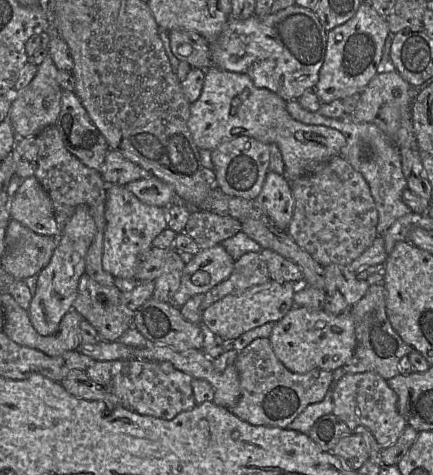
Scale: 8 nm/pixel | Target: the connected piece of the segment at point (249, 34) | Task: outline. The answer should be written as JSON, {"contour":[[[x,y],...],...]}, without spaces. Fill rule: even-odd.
{"contour":[[[293,5],[264,17],[252,15],[246,20],[229,19],[218,38],[209,44],[211,65],[222,70],[248,75],[258,88],[265,88],[285,101],[298,100],[307,89],[315,88],[327,47],[327,32],[316,13]]]}

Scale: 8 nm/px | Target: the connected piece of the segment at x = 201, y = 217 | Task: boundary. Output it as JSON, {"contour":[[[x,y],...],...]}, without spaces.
{"contour":[[[192,209],[184,232],[201,250],[208,249],[229,239],[242,230],[241,222],[230,216]]]}

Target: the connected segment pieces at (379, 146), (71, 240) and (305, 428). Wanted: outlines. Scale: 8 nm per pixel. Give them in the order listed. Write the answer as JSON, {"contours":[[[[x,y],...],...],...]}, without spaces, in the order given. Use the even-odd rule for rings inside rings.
{"contours":[[[[341,119],[340,125],[327,127],[339,130],[344,134],[346,145],[341,149],[339,156],[361,173],[368,183],[378,211],[376,230],[378,235],[383,235],[397,219],[411,212],[411,209],[402,200],[402,193],[407,188],[407,180],[402,171],[399,148],[373,123]]],[[[85,204],[77,206],[74,214],[61,230],[58,246],[49,264],[37,275],[37,289],[28,309],[32,326],[38,334],[54,334],[63,316],[73,308],[78,293],[80,277],[85,273],[87,251],[96,233],[94,219]]],[[[338,368],[333,371],[333,381],[321,402],[308,405],[289,425],[288,429],[309,434],[311,427],[322,416],[333,411],[333,392],[337,382],[345,375],[345,371]]]]}

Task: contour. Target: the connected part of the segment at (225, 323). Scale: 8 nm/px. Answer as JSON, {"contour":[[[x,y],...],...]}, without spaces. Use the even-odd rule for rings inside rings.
{"contour":[[[270,279],[238,294],[227,295],[203,310],[201,325],[209,336],[233,340],[268,322],[278,322],[295,306],[294,294],[298,286],[291,282],[281,283]]]}

